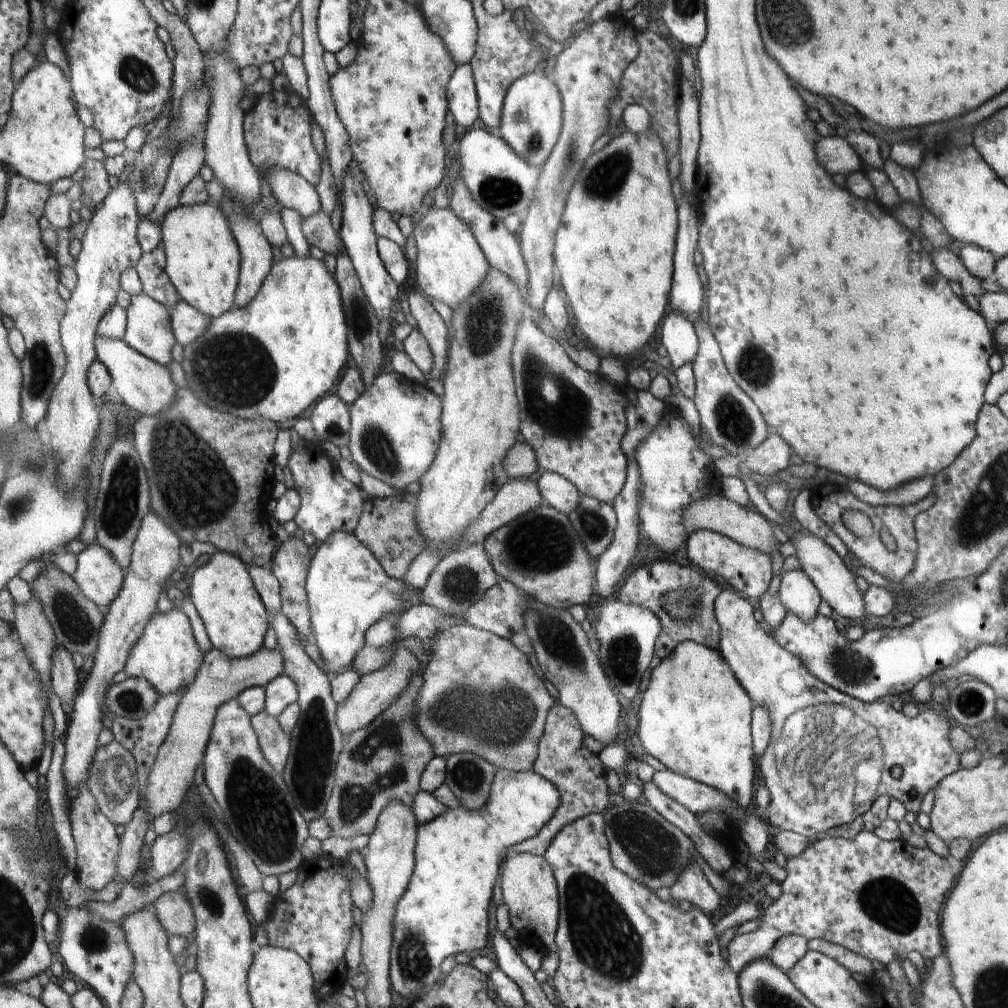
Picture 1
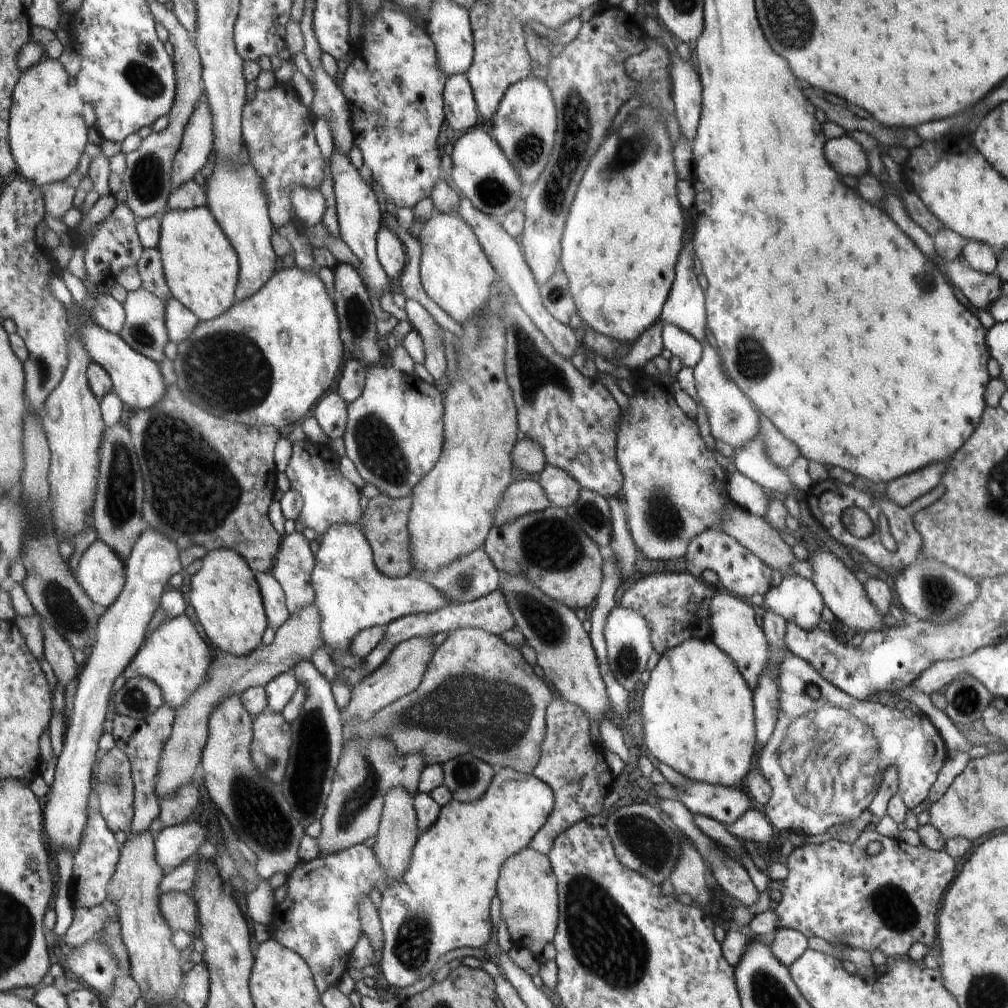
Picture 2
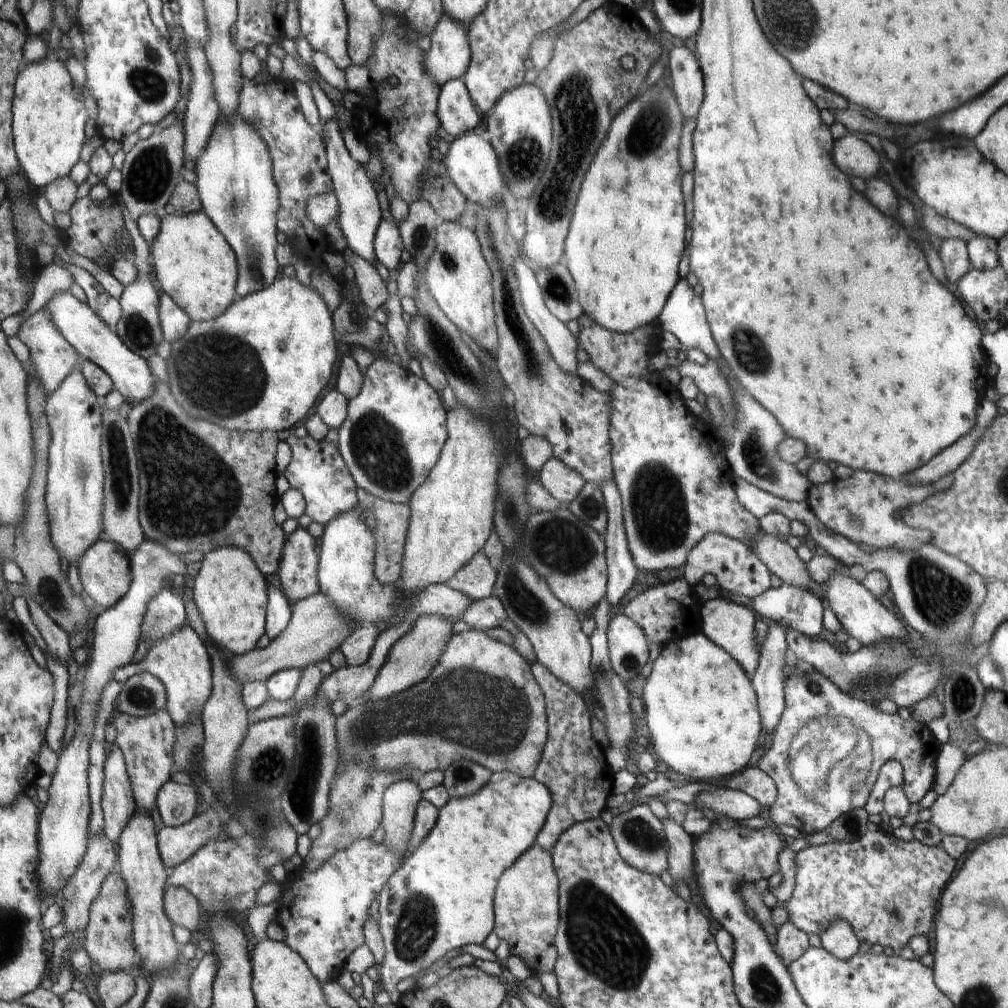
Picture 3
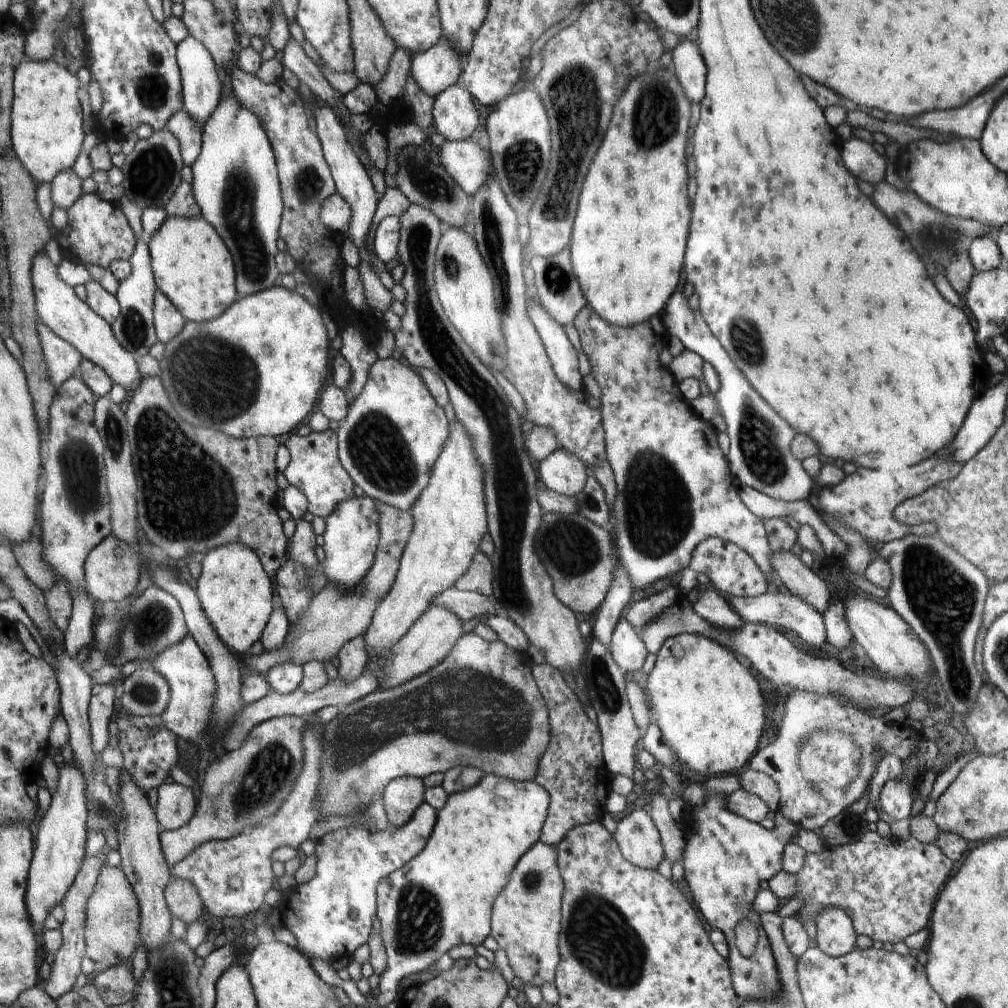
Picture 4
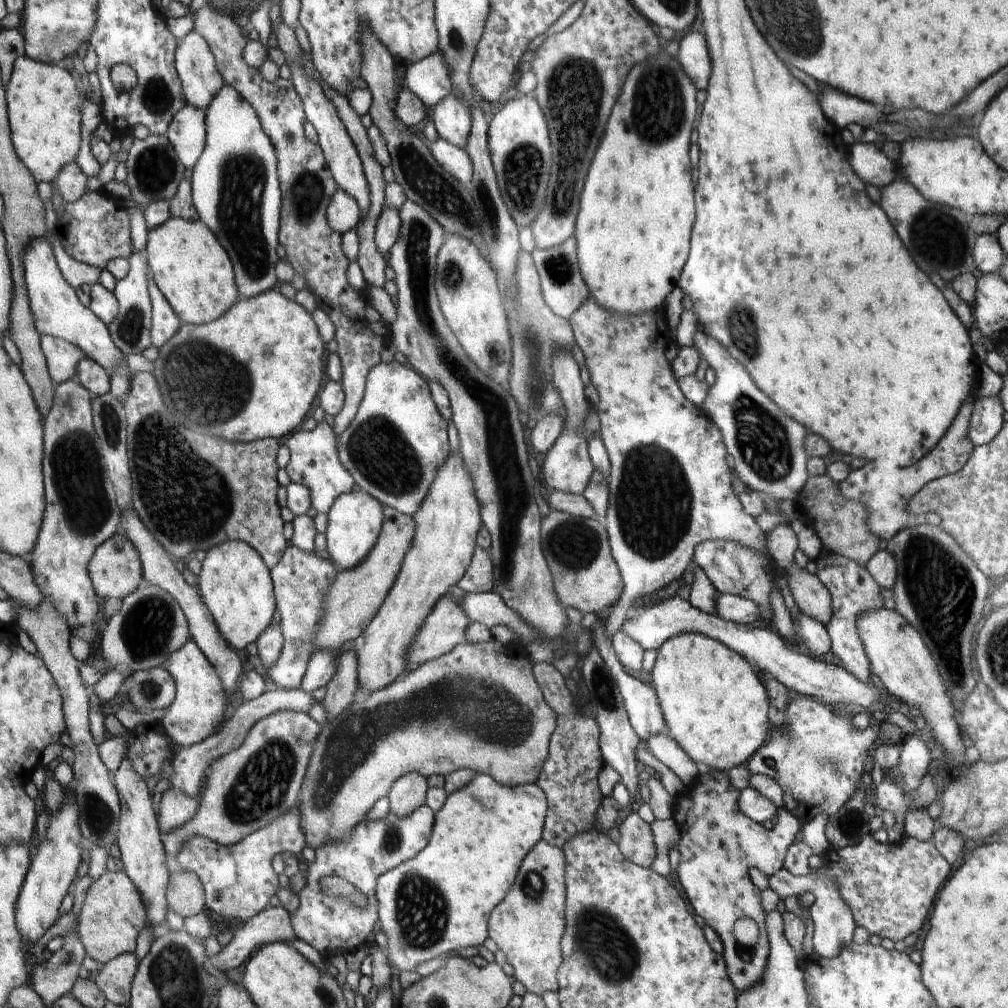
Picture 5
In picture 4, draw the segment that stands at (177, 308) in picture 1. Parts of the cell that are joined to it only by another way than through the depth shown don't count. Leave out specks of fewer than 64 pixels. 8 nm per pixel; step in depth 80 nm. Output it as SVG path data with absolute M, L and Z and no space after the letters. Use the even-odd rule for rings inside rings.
M158 290L155 294L155 330L160 342L166 344L171 341L187 321L168 297Z

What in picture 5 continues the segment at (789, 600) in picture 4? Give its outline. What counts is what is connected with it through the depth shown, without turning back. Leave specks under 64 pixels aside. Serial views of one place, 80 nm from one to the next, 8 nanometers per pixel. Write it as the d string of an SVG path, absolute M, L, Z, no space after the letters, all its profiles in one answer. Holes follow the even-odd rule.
M730 593L718 595L718 601L715 602L715 615L722 620L741 625L750 625L759 618L764 619L755 602ZM799 610L798 620L793 622L795 632L802 639L806 648L814 654L814 656L824 656L831 651L831 640L829 639L827 628L815 621L813 618L806 616Z

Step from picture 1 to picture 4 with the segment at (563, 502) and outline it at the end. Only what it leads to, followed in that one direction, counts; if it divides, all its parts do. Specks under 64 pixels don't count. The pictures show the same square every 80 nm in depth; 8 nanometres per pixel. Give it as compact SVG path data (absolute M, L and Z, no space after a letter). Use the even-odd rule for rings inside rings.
M562 447L540 462L539 469L542 485L567 497L582 492L590 472L587 463Z

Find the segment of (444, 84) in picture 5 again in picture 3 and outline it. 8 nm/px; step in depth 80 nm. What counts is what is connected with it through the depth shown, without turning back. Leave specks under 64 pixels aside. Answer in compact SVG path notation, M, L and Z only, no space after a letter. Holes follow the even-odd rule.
M444 12L430 36L430 50L423 54L423 67L440 88L449 80L462 79L470 62L467 32Z

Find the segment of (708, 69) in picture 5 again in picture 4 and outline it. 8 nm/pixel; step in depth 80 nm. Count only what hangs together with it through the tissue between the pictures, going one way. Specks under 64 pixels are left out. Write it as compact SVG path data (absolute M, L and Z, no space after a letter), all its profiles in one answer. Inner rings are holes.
M682 42L672 50L671 66L690 102L701 102L705 95L706 63L699 46Z

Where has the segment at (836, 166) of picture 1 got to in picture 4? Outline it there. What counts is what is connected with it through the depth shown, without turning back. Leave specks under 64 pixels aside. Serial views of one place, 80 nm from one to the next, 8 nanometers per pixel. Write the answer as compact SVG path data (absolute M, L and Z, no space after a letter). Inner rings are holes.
M852 137L842 142L842 155L844 166L856 178L874 185L885 180L887 160L872 147L872 143Z

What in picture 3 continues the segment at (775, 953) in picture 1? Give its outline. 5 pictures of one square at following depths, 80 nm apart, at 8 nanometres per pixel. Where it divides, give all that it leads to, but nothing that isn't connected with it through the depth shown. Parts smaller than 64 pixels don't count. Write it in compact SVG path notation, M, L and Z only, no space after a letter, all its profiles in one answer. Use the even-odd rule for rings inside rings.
M787 921L778 926L775 936L774 945L780 950L781 958L785 963L798 960L811 948L808 944L808 935L793 922Z

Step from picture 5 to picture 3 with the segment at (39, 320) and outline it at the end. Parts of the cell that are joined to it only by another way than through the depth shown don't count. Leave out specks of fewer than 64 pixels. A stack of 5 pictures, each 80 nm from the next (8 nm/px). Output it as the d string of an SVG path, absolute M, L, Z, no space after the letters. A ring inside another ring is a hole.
M70 289L54 294L45 304L45 310L52 318L56 328L67 341L78 351L81 359L88 359L101 367L112 379L114 390L120 391L122 396L130 402L140 402L150 396L155 389L155 378L148 366L147 359L133 352L100 317L82 302Z

